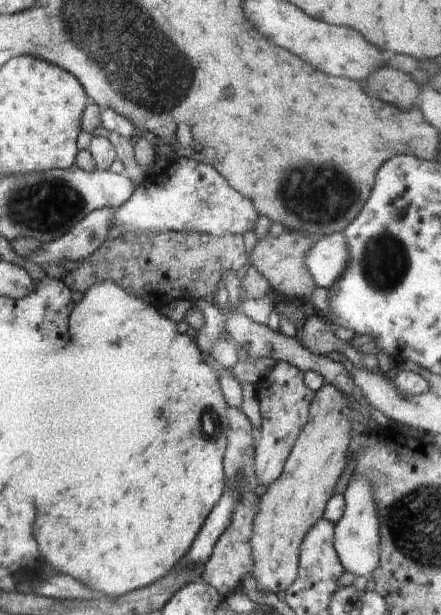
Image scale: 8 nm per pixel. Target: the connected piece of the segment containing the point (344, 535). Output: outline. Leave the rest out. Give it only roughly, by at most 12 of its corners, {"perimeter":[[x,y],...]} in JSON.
{"perimeter":[[352,476],[333,547],[344,571],[371,577],[379,515],[367,477]]}

